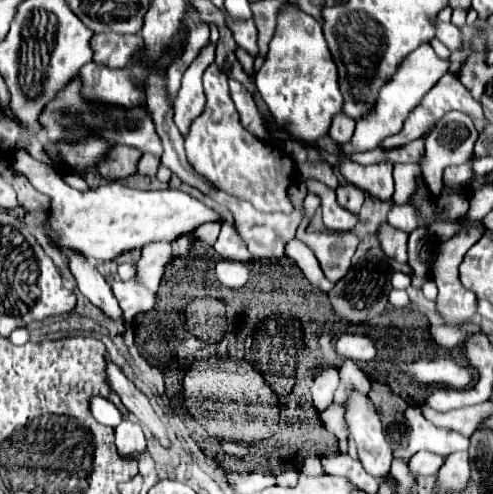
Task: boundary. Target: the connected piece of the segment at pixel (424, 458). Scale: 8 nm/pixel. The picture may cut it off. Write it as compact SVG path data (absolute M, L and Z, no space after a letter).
M420 450L410 462L408 462L408 468L410 468L410 474L414 478L418 476L432 476L440 470L440 466L444 464L446 456L440 456L440 454L434 454L434 452L426 452L426 450Z

